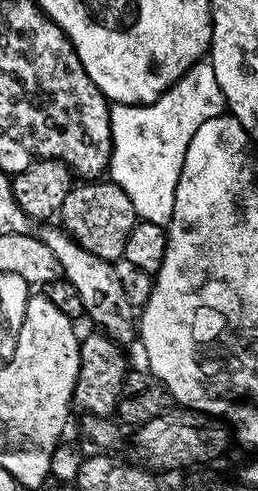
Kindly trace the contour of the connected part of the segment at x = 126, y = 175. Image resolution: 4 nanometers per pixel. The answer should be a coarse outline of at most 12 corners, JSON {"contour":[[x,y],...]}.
{"contour":[[193,63],[155,103],[111,106],[108,175],[169,224],[188,141],[226,110]]}

